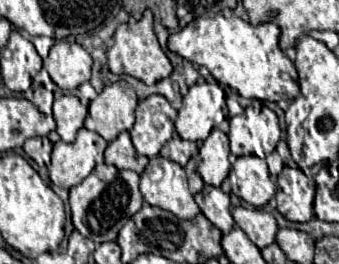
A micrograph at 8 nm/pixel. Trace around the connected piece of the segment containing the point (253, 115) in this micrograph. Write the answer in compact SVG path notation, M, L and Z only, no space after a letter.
M253 100L242 115L237 115L229 121L229 141L231 153L235 157L257 155L265 159L277 146L281 137L277 115L261 102Z

